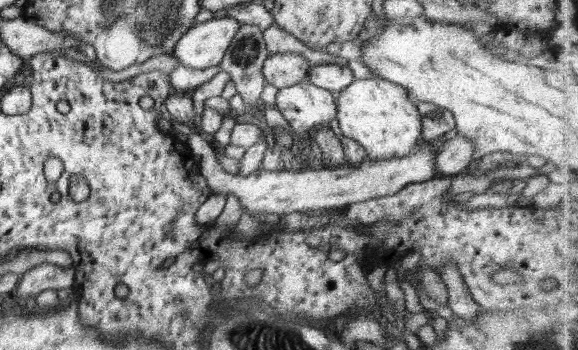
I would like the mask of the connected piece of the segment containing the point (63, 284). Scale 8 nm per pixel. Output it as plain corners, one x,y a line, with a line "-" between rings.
38,264
31,267
31,270
24,272
21,276
21,282
17,285
17,298
31,298
43,290
62,288
71,288
74,285
75,271
74,267
61,268
54,264

